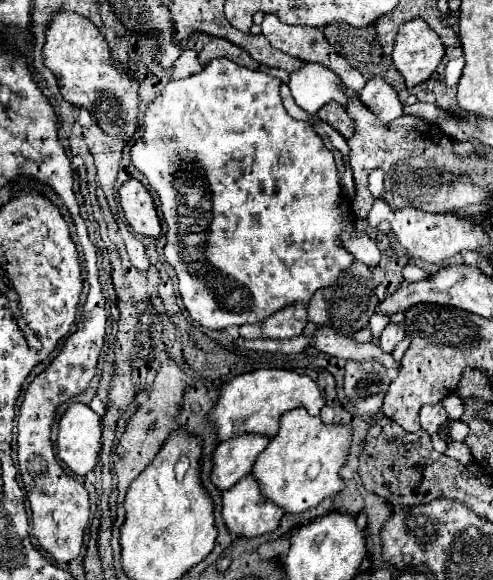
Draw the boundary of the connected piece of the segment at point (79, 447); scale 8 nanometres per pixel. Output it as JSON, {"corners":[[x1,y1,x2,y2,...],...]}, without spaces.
{"corners":[[74,402,60,418,58,458,78,476,86,476,98,464,102,422,86,404]]}

